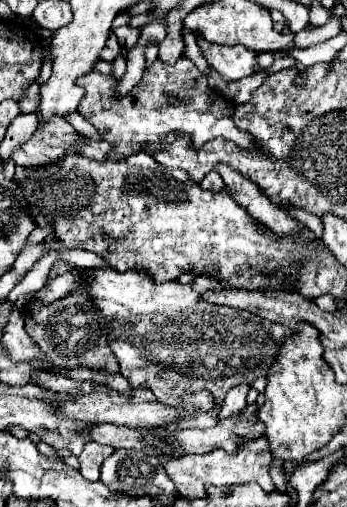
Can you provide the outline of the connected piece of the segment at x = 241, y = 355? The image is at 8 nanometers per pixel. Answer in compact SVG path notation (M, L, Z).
M88 269L82 271L86 277L78 273L64 273L52 277L48 289L42 289L36 293L36 299L42 303L52 303L70 291L76 291L80 287L86 287L92 295L94 303L100 307L108 321L108 343L114 355L120 363L120 375L128 379L134 387L146 387L150 389L160 403L174 407L180 411L184 407L184 395L196 393L196 391L210 391L214 397L214 407L210 411L196 411L190 417L184 417L174 423L174 429L210 429L218 423L218 413L224 403L226 393L240 383L252 385L258 377L266 377L272 369L272 363L276 361L276 355L284 343L284 339L292 337L292 329L280 323L272 323L262 319L260 315L254 315L250 311L232 309L226 305L214 305L202 299L202 295L208 289L224 289L222 283L208 275L198 275L192 283L182 285L178 281L164 281L164 283L152 283L144 273L138 271L110 271L110 269Z

